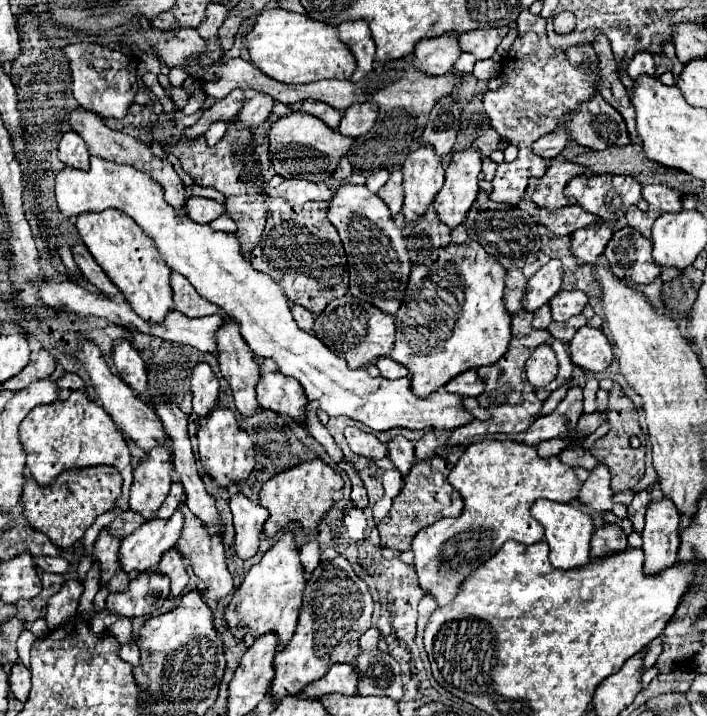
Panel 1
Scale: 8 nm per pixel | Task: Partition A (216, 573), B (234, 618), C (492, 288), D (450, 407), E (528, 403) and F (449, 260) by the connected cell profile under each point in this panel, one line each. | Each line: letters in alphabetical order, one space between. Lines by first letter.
A
B
C F
D
E

